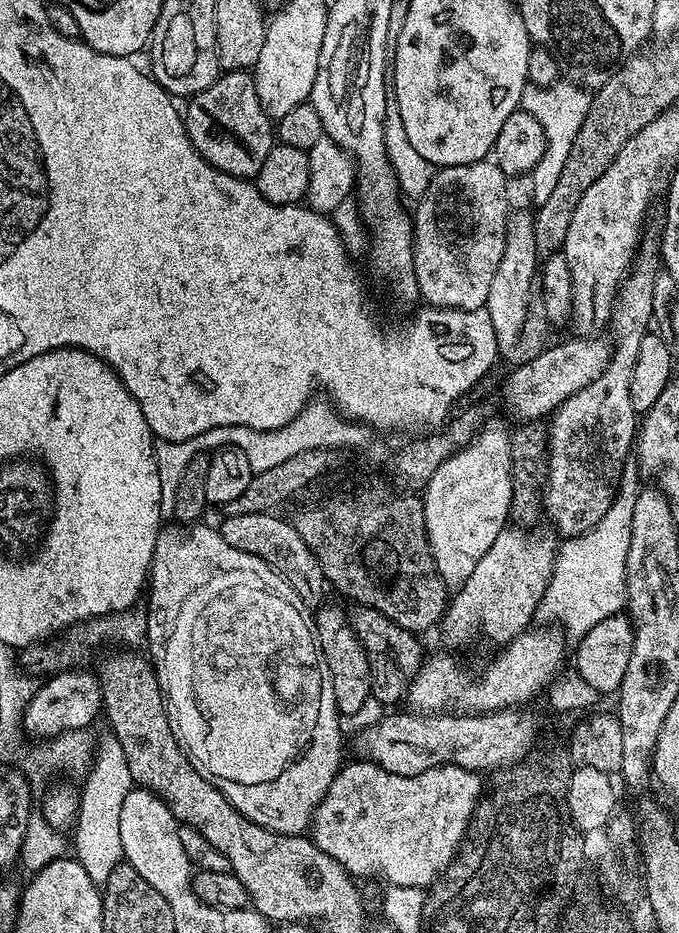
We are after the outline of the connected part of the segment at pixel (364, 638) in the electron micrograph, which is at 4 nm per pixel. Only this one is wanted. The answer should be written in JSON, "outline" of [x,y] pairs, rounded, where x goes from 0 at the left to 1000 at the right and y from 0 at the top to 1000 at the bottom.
{"outline":[[[541,650],[526,651],[523,660],[521,656],[521,673],[530,684],[530,689],[542,698],[542,723],[548,726],[548,744],[546,747],[555,749],[566,757],[583,755],[596,749],[599,740],[607,734],[607,729],[616,722],[619,713],[627,706],[627,698],[619,691],[620,683],[614,678],[598,675],[592,671],[586,671],[574,662],[568,662],[568,658],[563,658],[555,652]]]}

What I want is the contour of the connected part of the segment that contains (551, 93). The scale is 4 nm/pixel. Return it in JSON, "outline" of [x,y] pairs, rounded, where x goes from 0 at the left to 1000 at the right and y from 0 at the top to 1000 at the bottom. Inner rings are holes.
{"outline":[[[837,86],[820,87],[814,91],[797,92],[781,90],[770,94],[766,106],[767,119],[785,122],[800,135],[800,143],[804,144],[804,161],[794,170],[792,178],[784,181],[779,191],[784,199],[784,210],[788,220],[798,220],[806,215],[817,198],[820,198],[831,177],[845,154],[848,144],[857,137],[863,122],[866,122],[870,102],[856,92]]]}

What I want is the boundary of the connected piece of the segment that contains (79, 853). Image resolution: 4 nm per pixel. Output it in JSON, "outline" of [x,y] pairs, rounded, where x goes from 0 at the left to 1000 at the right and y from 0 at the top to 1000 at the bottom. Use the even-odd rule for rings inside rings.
{"outline":[[[155,787],[143,792],[134,823],[125,831],[124,845],[116,852],[116,868],[113,870],[109,889],[109,917],[116,923],[127,937],[138,946],[153,950],[162,937],[181,925],[178,875],[180,863],[186,851],[194,848],[197,837],[178,796],[171,789]]]}

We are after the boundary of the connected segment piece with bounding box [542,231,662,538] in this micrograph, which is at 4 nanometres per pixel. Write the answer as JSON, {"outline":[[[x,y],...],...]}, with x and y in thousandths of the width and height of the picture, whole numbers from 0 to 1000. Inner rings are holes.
{"outline":[[[950,248],[931,285],[907,312],[898,344],[898,356],[907,359],[907,364],[892,397],[887,397],[869,414],[857,414],[851,422],[839,422],[810,447],[807,512],[798,524],[798,544],[826,576],[863,572],[869,564],[881,564],[915,522],[913,509],[919,506],[925,484],[928,489],[932,483],[940,462],[940,444],[928,431],[931,393],[940,388],[946,362],[957,356],[954,346],[966,326],[966,295],[973,292],[971,252],[965,248]]]}

